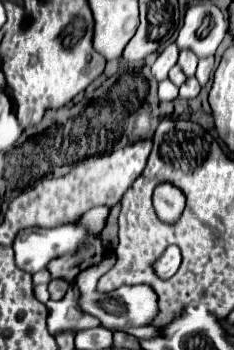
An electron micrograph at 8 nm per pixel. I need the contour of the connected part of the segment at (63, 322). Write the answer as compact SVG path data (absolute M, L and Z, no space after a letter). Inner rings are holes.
M75 286L67 290L63 300L59 302L49 300L45 306L49 310L47 328L51 334L57 334L61 330L80 331L100 326L97 318L89 314L81 314L81 310L77 310L77 288Z

